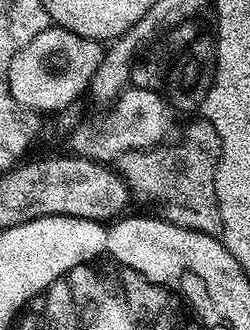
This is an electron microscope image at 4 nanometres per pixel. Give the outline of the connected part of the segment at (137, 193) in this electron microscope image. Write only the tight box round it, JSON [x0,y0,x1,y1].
[117,118,223,237]

